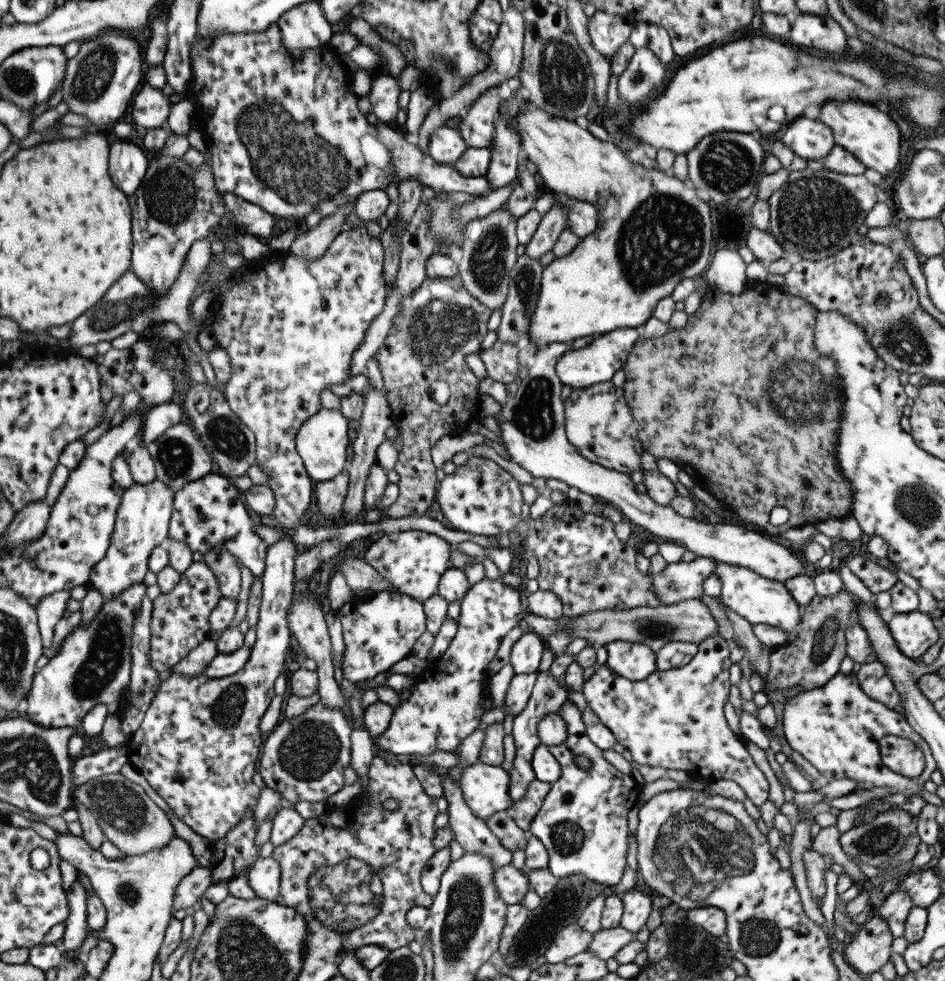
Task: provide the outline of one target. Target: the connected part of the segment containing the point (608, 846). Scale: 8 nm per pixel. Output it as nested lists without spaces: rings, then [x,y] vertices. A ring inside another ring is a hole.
[[[567,698],[558,713],[565,722],[567,736],[561,744],[547,748],[560,764],[560,775],[555,782],[550,783],[550,789],[531,819],[527,831],[544,845],[548,856],[546,868],[555,878],[582,874],[599,884],[614,886],[619,882],[625,868],[627,832],[632,831],[632,814],[640,796],[640,784],[637,784],[630,774],[622,774],[601,757],[602,750],[585,734],[584,722],[573,702]],[[577,755],[586,756],[590,760],[590,768],[579,768],[573,762],[574,756]]]

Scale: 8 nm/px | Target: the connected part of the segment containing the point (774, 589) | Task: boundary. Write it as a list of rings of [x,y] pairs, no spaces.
[[[717,561],[715,576],[721,583],[720,600],[723,605],[730,608],[735,614],[744,618],[751,624],[768,624],[785,631],[793,638],[796,626],[801,616],[801,606],[787,593],[783,583],[771,581],[747,568],[737,567]]]

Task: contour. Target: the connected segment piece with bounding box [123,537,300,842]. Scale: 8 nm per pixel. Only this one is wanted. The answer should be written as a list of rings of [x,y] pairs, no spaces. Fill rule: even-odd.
[[[288,537],[267,546],[261,575],[261,604],[255,625],[255,641],[250,646],[245,665],[235,674],[221,678],[171,673],[158,684],[139,728],[123,746],[128,763],[139,771],[145,782],[165,801],[174,817],[210,842],[223,838],[241,822],[246,810],[254,808],[259,797],[260,789],[251,781],[251,776],[257,771],[259,745],[264,737],[257,724],[267,710],[270,698],[274,696],[274,680],[283,671],[285,653],[289,650],[290,634],[284,616],[292,600],[293,564],[299,551],[300,548]]]

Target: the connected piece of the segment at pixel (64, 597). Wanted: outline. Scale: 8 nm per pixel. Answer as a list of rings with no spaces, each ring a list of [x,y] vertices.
[[[61,590],[41,597],[39,603],[34,607],[36,625],[40,632],[42,646],[45,649],[51,644],[53,626],[63,622],[63,611],[66,610],[67,600],[70,600],[69,590]]]

